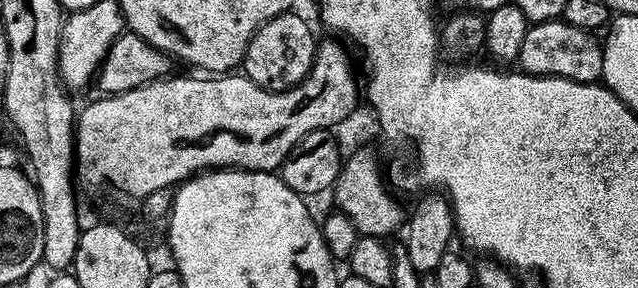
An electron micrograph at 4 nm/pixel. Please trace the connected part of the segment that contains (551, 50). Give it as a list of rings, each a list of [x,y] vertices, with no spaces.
[[[562,18],[530,24],[524,34],[524,46],[517,63],[523,73],[532,76],[563,76],[588,84],[597,81],[602,75],[604,48],[596,37],[594,32],[585,32],[583,28],[567,24]]]

